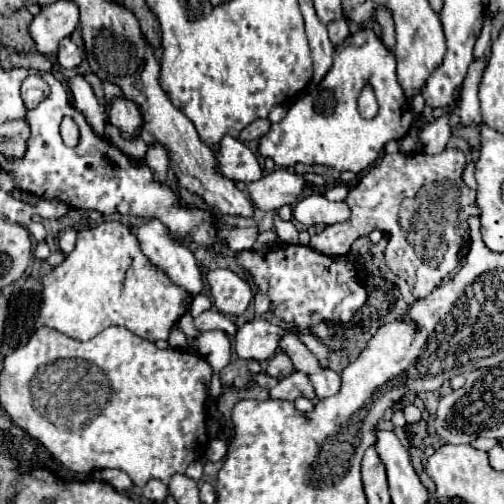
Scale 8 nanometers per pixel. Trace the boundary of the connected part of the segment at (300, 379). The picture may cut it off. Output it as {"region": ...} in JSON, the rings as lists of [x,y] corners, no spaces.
{"region":[[[294,372],[290,376],[280,378],[280,382],[270,390],[272,398],[282,398],[282,400],[296,400],[298,396],[306,396],[306,398],[314,398],[314,388],[308,380],[306,374],[302,372]]]}

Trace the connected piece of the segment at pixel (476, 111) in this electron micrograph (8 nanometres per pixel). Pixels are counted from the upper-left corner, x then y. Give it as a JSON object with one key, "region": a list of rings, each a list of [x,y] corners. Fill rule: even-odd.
{"region":[[[474,60],[474,64],[468,68],[464,86],[462,86],[462,96],[460,96],[460,122],[464,126],[478,126],[482,124],[480,116],[480,100],[478,100],[478,84],[482,78],[482,72],[486,68],[486,60]]]}

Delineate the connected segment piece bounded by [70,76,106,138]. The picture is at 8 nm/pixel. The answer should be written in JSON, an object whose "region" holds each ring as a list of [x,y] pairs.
{"region":[[[74,76],[70,80],[70,90],[74,96],[74,106],[86,116],[86,120],[94,128],[94,132],[104,138],[106,136],[104,134],[104,120],[106,120],[104,104],[96,98],[90,84],[82,76]]]}

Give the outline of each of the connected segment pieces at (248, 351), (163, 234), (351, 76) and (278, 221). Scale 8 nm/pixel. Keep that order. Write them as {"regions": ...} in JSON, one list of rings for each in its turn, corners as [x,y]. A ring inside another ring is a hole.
{"regions":[[[[254,318],[238,328],[234,338],[236,354],[244,360],[268,360],[276,354],[284,332],[286,330],[282,326],[276,326],[264,318]]],[[[148,220],[138,228],[136,236],[144,256],[156,268],[166,272],[166,276],[170,276],[174,284],[178,284],[192,296],[204,290],[202,274],[198,270],[194,254],[184,242],[172,240],[160,220]]],[[[372,28],[350,34],[334,48],[334,64],[324,80],[310,92],[302,94],[282,122],[272,124],[270,132],[260,140],[260,154],[272,158],[278,166],[322,164],[336,170],[362,172],[376,162],[386,142],[400,140],[412,128],[416,116],[410,112],[408,100],[396,78],[396,58]],[[364,84],[376,86],[378,114],[366,120],[358,112],[358,96]]],[[[278,214],[274,216],[274,230],[276,230],[276,234],[278,234],[278,238],[282,242],[292,242],[292,244],[298,242],[298,230],[296,230],[296,226],[292,222],[282,220]]]]}

